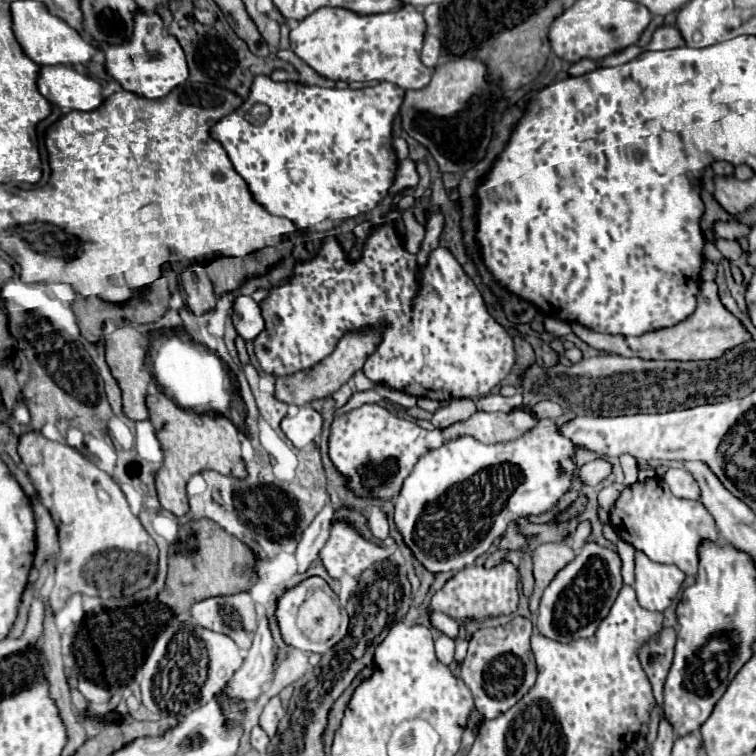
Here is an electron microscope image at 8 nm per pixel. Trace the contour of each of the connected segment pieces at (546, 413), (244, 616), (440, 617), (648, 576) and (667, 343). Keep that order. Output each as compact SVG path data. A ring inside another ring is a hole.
M540 401L532 407L532 415L536 415L538 419L556 419L562 415L562 407L552 401Z
M242 591L236 595L208 597L190 607L190 617L212 631L220 631L236 641L238 647L248 649L256 631L256 611L252 597Z
M432 611L432 613L430 613L430 623L432 623L432 627L436 627L438 631L442 631L444 635L448 635L448 637L452 637L452 639L458 635L458 621L450 619L450 617L444 615L444 613Z
M636 551L634 565L638 603L648 611L664 611L680 591L686 575L676 565L650 561L642 551Z
M704 281L700 285L698 293L698 307L696 313L692 313L684 323L678 323L676 327L668 327L664 331L652 331L648 335L640 337L622 337L622 335L604 335L604 333L594 333L578 323L572 323L572 331L580 335L590 347L616 353L616 355L626 355L626 357L642 357L642 359L674 359L674 361L708 361L708 359L718 359L724 353L728 353L732 347L738 347L746 341L750 341L750 333L746 327L736 319L722 303L718 297L718 285L714 281Z

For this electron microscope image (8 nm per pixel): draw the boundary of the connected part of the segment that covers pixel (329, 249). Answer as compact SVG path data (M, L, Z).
M392 223L372 227L362 245L362 255L356 261L350 261L334 235L326 235L318 255L310 261L296 261L288 283L270 289L268 297L258 303L266 325L254 339L254 353L262 371L278 377L310 369L334 351L344 333L382 327L384 321L382 339L362 367L364 375L373 383L436 401L448 401L454 397L486 397L500 387L514 367L514 343L510 335L492 319L480 291L448 249L436 247L430 253L420 281L416 279L418 271L416 255L406 251L404 237Z

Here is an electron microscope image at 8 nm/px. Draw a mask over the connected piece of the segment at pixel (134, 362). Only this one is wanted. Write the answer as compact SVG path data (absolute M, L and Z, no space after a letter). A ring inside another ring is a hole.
M124 325L124 327L118 327L114 329L112 333L104 335L104 351L106 351L106 363L122 391L122 411L128 419L134 419L134 421L142 421L142 419L148 419L148 407L144 405L144 399L146 399L146 389L148 389L148 383L152 381L152 375L150 371L144 367L144 355L146 355L146 349L148 349L148 337L142 335L136 327L132 325Z

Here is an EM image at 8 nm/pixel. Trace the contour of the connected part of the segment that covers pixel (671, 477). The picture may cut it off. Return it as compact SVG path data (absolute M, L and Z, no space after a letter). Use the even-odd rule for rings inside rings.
M668 469L662 479L676 497L682 497L682 499L698 499L700 497L700 489L696 487L696 481L684 469Z

